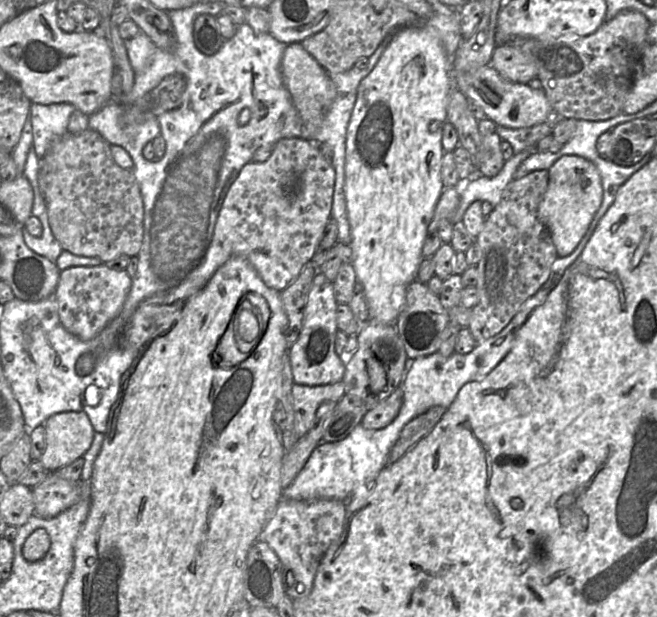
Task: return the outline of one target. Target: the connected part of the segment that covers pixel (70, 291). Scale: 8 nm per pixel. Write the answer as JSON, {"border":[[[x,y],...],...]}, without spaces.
{"border":[[[105,264],[92,267],[72,266],[60,271],[55,299],[61,324],[81,340],[93,339],[120,313],[131,284],[132,278],[126,269],[116,271]]]}

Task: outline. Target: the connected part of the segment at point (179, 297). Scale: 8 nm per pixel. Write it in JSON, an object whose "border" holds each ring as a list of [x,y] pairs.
{"border":[[[291,137],[283,138],[279,140],[275,146],[270,157],[264,162],[249,162],[245,165],[232,185],[230,186],[221,209],[219,211],[217,221],[215,223],[215,228],[213,232],[213,237],[211,243],[207,249],[207,252],[199,264],[199,266],[193,270],[190,275],[177,287],[174,287],[167,291],[162,291],[156,293],[139,303],[133,314],[131,315],[129,322],[124,330],[124,341],[129,343],[132,347],[139,349],[143,344],[145,344],[153,335],[156,335],[156,329],[160,327],[163,323],[174,323],[179,318],[179,313],[182,310],[185,302],[194,294],[203,289],[215,272],[231,257],[240,256],[247,259],[250,264],[254,267],[263,281],[267,286],[281,292],[287,288],[299,275],[302,268],[306,263],[312,260],[324,232],[324,229],[331,218],[333,193],[335,185],[335,169],[331,162],[329,162],[325,156],[319,150],[319,144],[314,141],[310,141],[301,137]]]}

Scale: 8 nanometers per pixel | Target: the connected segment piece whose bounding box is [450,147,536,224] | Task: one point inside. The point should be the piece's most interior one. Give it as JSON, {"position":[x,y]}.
{"position":[479,188]}

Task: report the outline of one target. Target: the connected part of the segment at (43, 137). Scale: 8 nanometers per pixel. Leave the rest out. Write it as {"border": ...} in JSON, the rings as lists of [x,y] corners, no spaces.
{"border":[[[69,103],[30,105],[33,143],[37,157],[42,161],[51,144],[65,135],[71,114],[76,107]]]}

